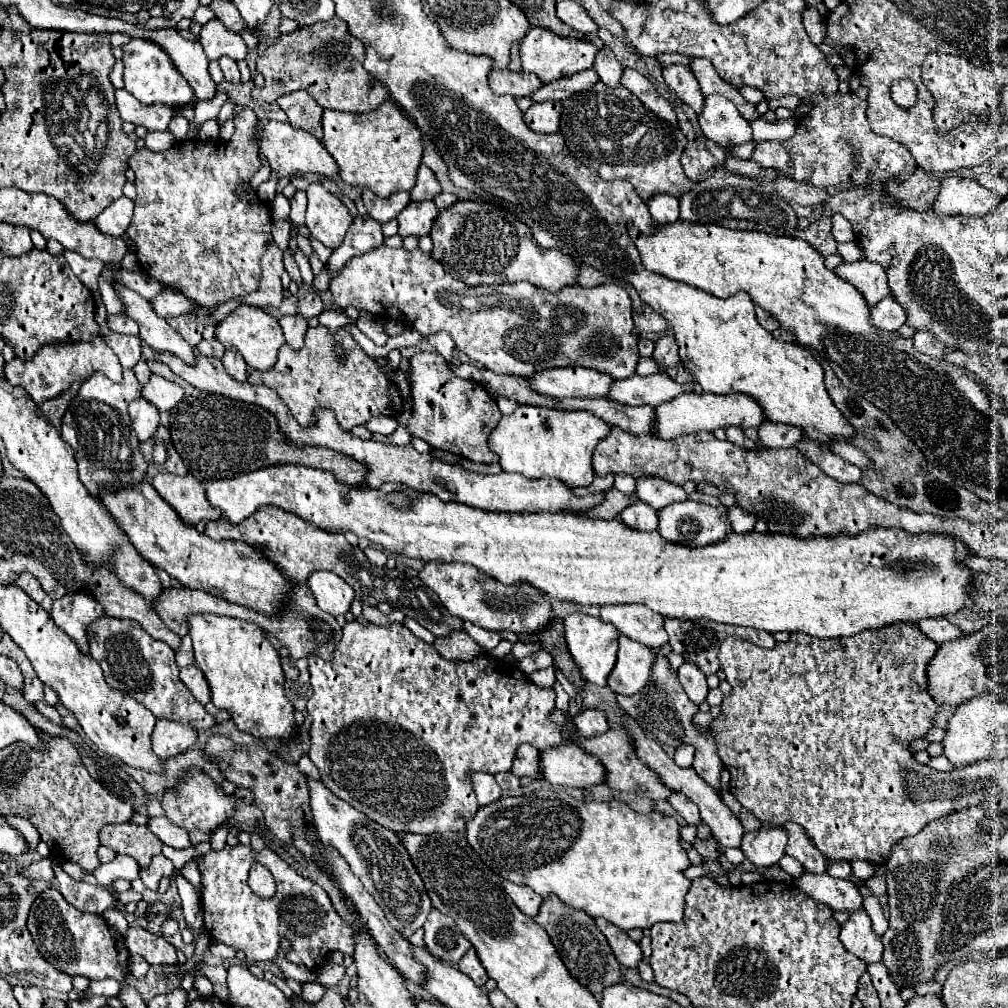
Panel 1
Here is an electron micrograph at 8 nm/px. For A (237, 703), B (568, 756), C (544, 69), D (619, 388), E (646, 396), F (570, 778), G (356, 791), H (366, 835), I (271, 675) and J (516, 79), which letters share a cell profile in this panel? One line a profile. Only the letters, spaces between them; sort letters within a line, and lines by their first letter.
A I
B F
C
D E
G
H
J

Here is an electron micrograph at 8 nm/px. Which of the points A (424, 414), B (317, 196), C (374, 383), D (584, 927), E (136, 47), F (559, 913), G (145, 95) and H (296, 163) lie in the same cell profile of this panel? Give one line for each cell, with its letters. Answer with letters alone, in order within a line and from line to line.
A
B
C
D F
E G
H

